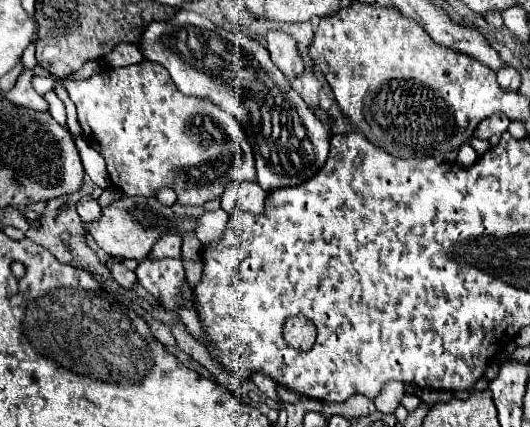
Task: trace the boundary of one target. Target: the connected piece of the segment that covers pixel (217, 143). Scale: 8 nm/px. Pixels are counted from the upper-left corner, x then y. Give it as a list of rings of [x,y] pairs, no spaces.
[[[142,61],[128,67],[110,67],[86,81],[64,79],[64,87],[78,109],[82,135],[104,157],[112,185],[120,187],[128,197],[156,197],[160,189],[172,187],[178,195],[178,205],[198,207],[212,199],[220,199],[228,183],[238,179],[238,175],[232,173],[244,173],[244,181],[256,179],[254,153],[236,119],[220,111],[220,107],[208,99],[182,95],[168,71],[156,63]]]

